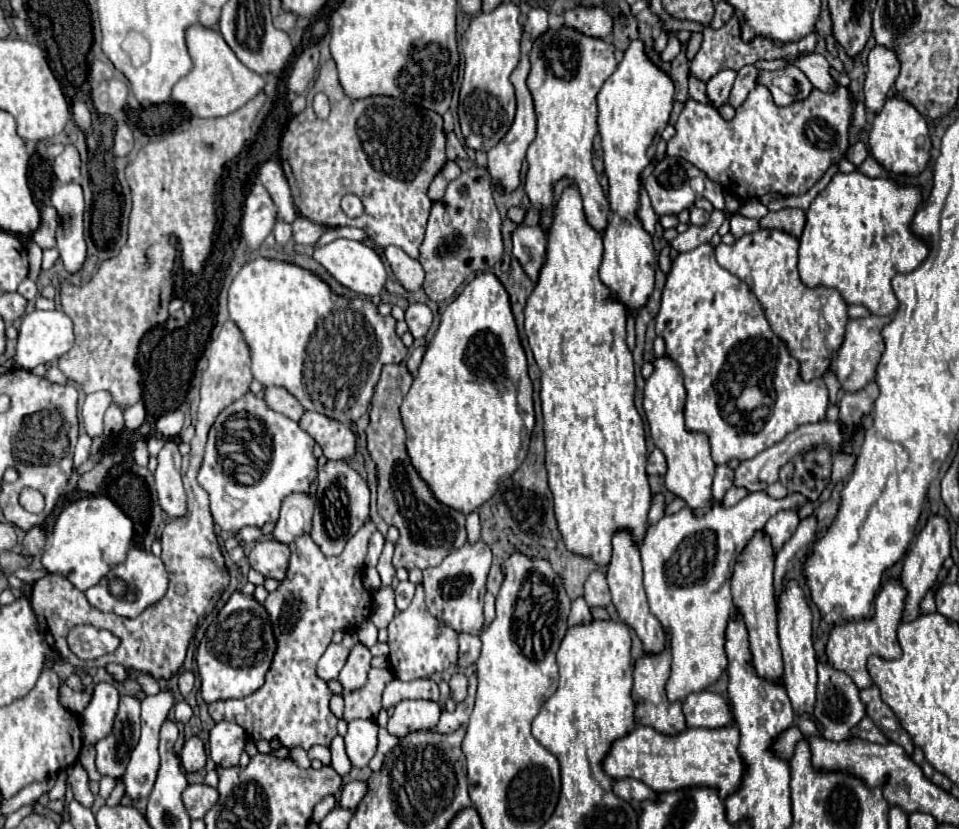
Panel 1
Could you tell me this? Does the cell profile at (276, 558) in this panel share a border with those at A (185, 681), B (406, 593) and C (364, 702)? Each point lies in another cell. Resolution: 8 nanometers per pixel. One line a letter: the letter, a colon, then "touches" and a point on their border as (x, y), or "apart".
A: apart
B: apart
C: apart

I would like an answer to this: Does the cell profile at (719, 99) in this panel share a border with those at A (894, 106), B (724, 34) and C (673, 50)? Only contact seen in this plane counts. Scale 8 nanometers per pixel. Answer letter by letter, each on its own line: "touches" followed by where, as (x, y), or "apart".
A: apart
B: touches (721, 70)
C: apart

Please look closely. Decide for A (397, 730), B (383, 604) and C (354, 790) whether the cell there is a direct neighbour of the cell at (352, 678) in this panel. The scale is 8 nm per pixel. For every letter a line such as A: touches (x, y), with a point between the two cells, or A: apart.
A: apart
B: apart
C: apart

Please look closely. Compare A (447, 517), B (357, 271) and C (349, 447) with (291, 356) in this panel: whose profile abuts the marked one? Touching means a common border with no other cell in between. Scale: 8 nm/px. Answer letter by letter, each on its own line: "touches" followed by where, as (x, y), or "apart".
A: touches (378, 380)
B: touches (364, 296)
C: touches (328, 416)

